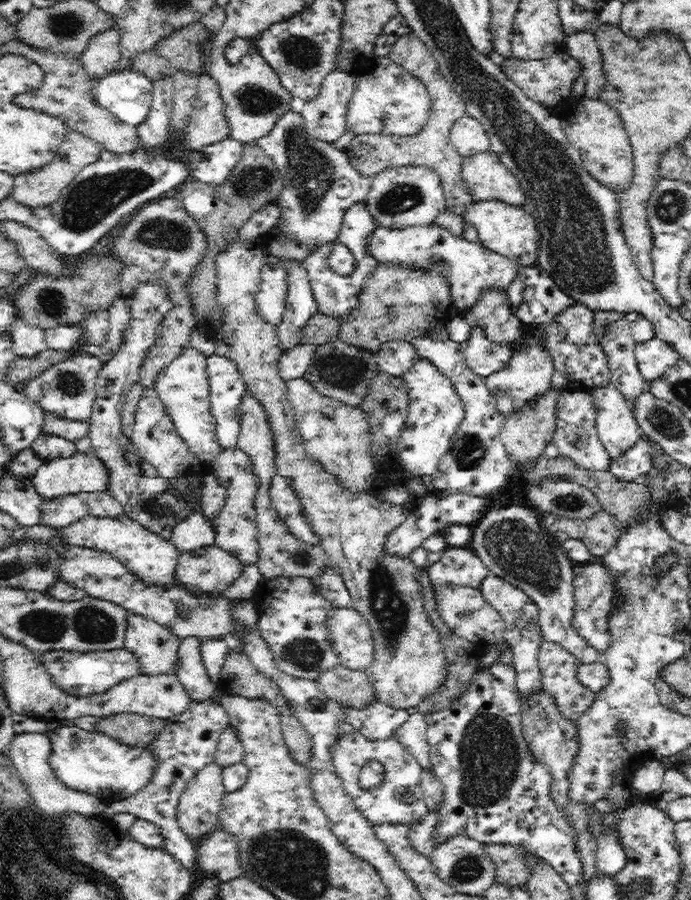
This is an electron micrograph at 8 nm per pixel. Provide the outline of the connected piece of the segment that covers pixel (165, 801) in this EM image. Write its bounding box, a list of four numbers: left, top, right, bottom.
[104,695,229,871]

